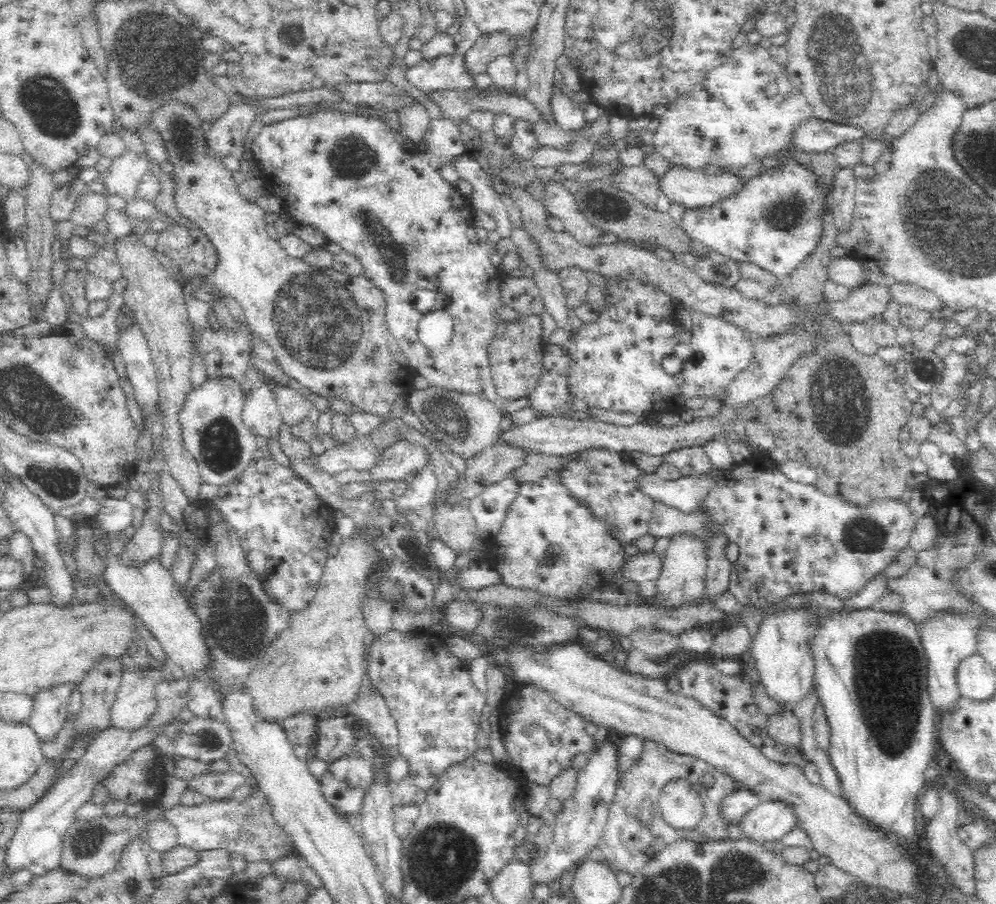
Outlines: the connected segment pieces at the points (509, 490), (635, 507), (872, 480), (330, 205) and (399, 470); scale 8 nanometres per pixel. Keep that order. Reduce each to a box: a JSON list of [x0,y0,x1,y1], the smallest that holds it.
[[470,478,520,542],[559,450,654,547],[748,212,914,506],[251,110,502,401],[333,439,425,486]]

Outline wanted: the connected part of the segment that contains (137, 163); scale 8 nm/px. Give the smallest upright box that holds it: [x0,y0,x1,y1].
[102,151,148,202]

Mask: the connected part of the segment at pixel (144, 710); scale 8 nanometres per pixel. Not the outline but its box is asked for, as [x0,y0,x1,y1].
[108,671,162,733]

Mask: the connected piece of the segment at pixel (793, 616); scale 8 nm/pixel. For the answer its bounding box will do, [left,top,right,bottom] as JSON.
[741,609,814,712]

